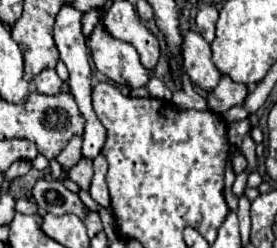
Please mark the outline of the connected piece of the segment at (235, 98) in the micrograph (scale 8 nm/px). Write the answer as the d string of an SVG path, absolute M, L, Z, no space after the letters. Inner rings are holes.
M222 76L220 84L208 94L208 106L214 112L222 114L232 106L242 106L246 96L248 96L246 84L238 84L238 82L232 82L230 76Z

